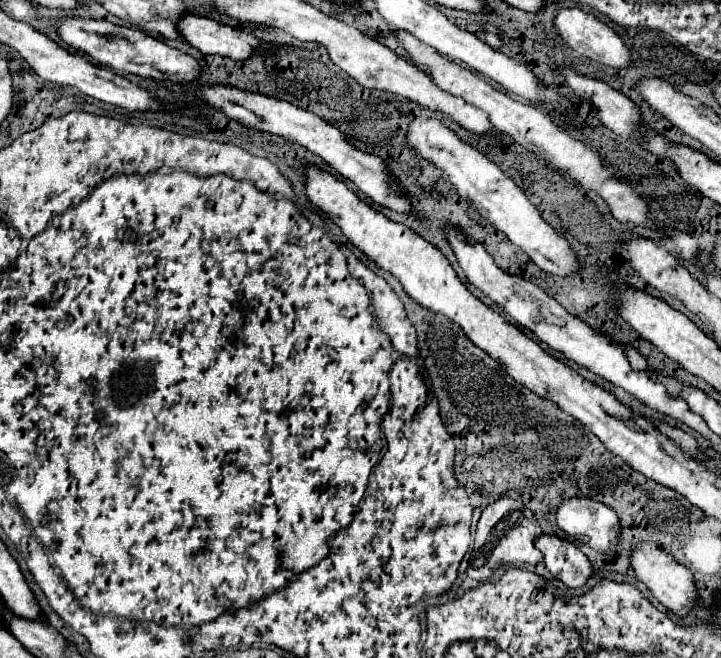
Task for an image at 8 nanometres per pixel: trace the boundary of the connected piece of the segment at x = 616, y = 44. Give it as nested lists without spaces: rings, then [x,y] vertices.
[[[561,8],[561,10],[555,12],[553,24],[555,24],[557,34],[567,42],[567,46],[573,48],[575,52],[579,52],[581,56],[587,56],[587,58],[597,60],[597,62],[601,62],[605,66],[611,66],[611,68],[623,68],[631,60],[629,50],[623,44],[623,40],[607,24],[603,24],[601,20],[597,20],[593,14],[589,14],[585,10]]]

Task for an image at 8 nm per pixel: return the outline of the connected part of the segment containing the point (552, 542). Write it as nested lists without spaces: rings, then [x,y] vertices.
[[[541,534],[535,546],[543,552],[543,562],[547,570],[559,578],[569,588],[583,588],[593,576],[593,566],[589,558],[571,542],[557,536]]]

